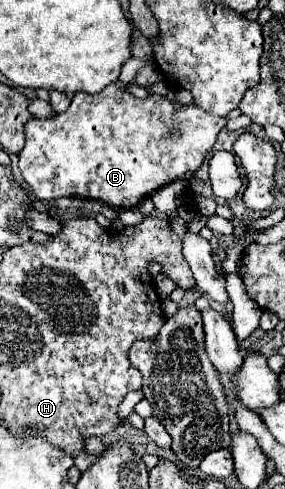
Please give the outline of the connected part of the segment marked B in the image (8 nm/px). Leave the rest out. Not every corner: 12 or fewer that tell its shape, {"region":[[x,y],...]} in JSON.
{"region":[[127,89],[25,123],[37,199],[131,209],[195,173],[225,119]]}

